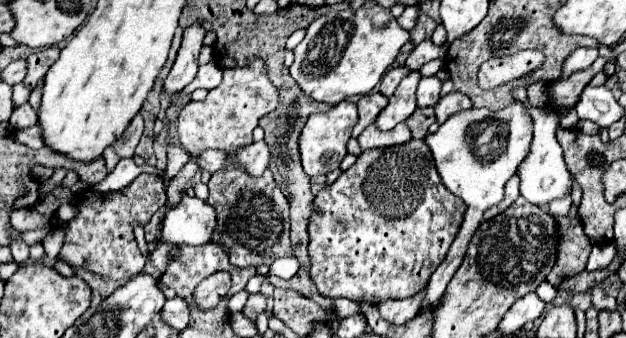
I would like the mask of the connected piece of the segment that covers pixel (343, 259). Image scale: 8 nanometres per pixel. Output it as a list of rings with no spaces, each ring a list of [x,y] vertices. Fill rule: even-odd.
[[[424,140],[362,152],[352,168],[314,196],[308,224],[310,278],[318,292],[328,298],[348,298],[358,304],[410,298],[426,288],[430,274],[442,264],[460,230],[464,212],[466,204],[444,188]]]

